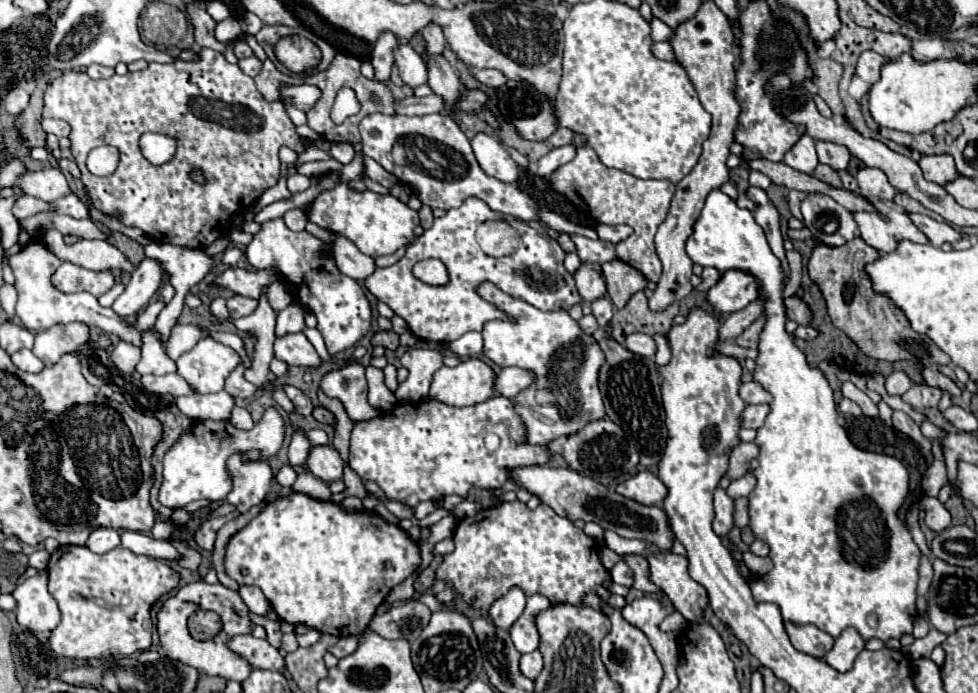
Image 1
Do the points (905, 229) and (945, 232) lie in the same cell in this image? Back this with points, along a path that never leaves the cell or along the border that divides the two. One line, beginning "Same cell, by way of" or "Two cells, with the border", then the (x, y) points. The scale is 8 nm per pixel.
Two cells, with the border (909, 213), (915, 226), (927, 236), (930, 245)

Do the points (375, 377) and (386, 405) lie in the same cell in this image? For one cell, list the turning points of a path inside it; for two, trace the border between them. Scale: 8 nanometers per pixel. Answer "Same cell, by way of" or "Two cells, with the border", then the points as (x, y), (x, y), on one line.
Same cell, by way of (379, 389)

